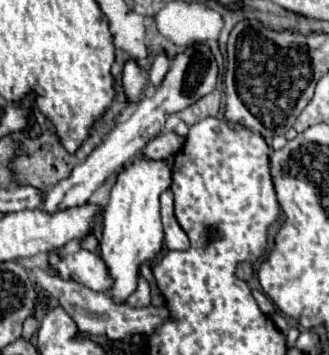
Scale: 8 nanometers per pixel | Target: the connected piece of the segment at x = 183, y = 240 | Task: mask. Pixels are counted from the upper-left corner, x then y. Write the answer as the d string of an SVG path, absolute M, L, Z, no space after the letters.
M167 189L161 195L161 217L163 217L163 227L165 227L165 243L169 249L177 249L177 251L185 251L189 249L189 239L185 235L185 231L181 229L179 221L175 219L175 211L173 211L173 191Z

